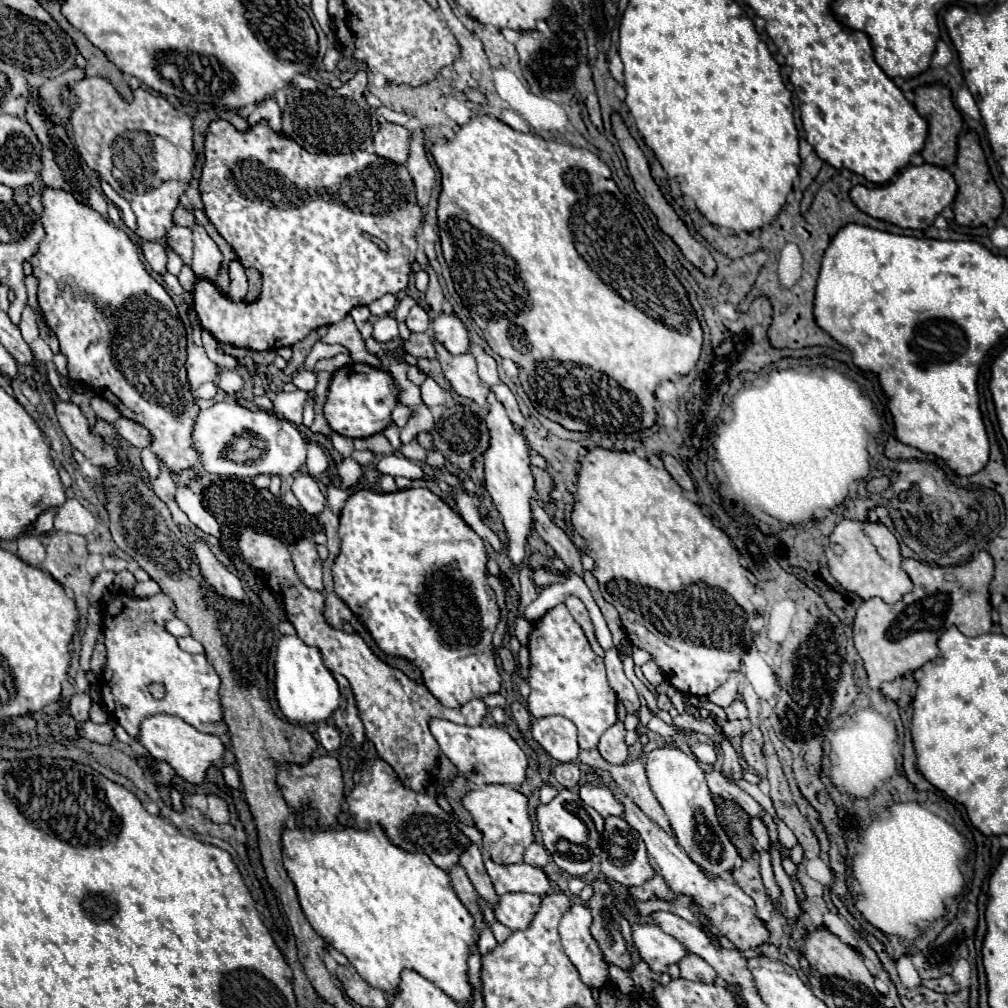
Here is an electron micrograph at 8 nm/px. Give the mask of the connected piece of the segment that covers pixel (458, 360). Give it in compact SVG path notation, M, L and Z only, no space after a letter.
M434 343L436 349L436 359L444 371L444 377L452 385L452 391L460 397L468 397L476 401L480 407L486 409L486 395L488 387L480 381L476 375L476 363L470 353L464 353L460 357L448 353L440 343Z

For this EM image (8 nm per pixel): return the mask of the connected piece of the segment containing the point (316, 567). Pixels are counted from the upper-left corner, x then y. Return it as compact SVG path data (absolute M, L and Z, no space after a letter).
M304 537L292 545L292 561L294 561L300 581L308 589L324 591L324 587L322 587L322 561L318 557L316 543L312 539Z

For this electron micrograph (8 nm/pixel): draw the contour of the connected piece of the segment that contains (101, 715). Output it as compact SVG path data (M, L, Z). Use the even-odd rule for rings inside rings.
M92 703L92 709L90 709L90 721L92 721L92 723L98 723L98 725L102 725L102 723L108 721L108 711L104 709L102 703Z

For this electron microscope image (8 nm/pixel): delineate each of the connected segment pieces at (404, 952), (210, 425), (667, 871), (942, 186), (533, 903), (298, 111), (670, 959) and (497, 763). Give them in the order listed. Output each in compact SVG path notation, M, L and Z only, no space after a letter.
M306 809L298 811L296 827L284 827L282 849L284 867L296 885L300 907L312 929L328 945L344 953L360 977L364 977L372 987L394 993L400 981L400 971L414 969L464 1007L472 997L466 959L470 945L478 939L478 931L474 929L470 913L450 887L448 873L436 867L426 853L410 853L394 845L382 825L372 825L364 831L344 825L316 829L300 823L300 815L304 811Z
M234 399L218 401L212 407L198 413L194 427L192 427L192 447L196 449L204 471L214 473L214 475L256 477L260 473L266 473L266 475L288 477L288 475L296 475L298 471L302 471L302 467L306 463L306 441L302 439L302 435L294 423L280 419L266 411L250 411L242 405L238 405Z
M610 787L612 795L624 805L624 813L622 813L622 819L634 827L640 837L644 839L646 843L646 849L648 849L648 855L654 859L654 863L660 867L660 875L666 879L668 887L674 891L674 893L684 893L684 895L690 895L694 897L694 901L700 905L702 913L712 921L714 929L728 937L740 951L746 951L746 949L752 949L752 947L758 947L760 943L766 943L768 941L768 931L764 929L764 923L756 917L756 909L754 909L754 901L730 879L708 879L704 877L704 873L700 873L698 865L692 863L692 859L678 847L676 839L672 835L668 835L662 827L658 827L650 817L646 817L642 813L642 809L628 797L624 795L620 789L616 787Z
M912 165L906 167L898 179L894 179L892 183L884 185L884 187L864 187L864 185L856 185L850 191L850 199L854 201L854 205L868 213L874 219L880 221L888 221L892 225L898 225L902 229L926 229L932 225L932 221L936 219L936 215L946 209L956 195L956 181L954 177L936 165Z
M504 893L498 897L498 903L492 907L496 921L506 925L512 931L526 929L540 907L540 897L532 893Z
M356 71L356 75L346 81L338 89L328 91L294 91L288 97L286 109L282 113L282 131L290 135L298 145L302 145L308 153L354 153L358 149L366 149L372 145L372 111L362 97L366 89L368 73Z
M650 923L632 925L632 939L640 957L658 975L666 973L668 965L678 963L680 957L688 953L688 949L680 945L674 937L666 935L660 927Z
M430 719L428 725L430 725L434 739L440 745L440 751L456 765L458 773L462 773L468 781L502 783L502 785L522 785L524 783L528 759L504 727L496 727L496 725L466 727L466 725L456 725L444 719Z

